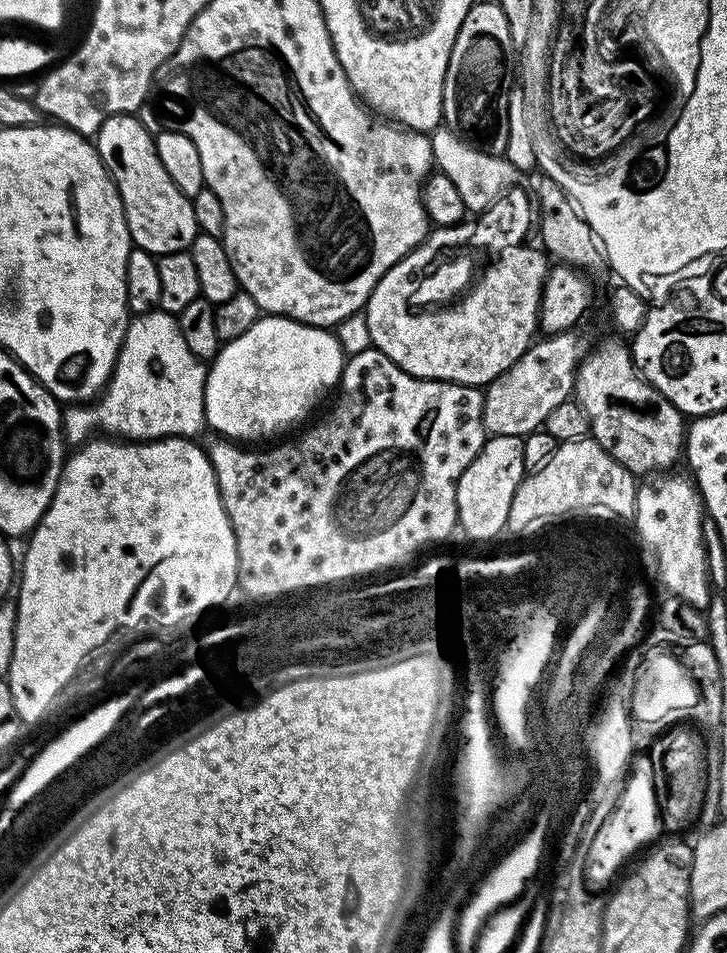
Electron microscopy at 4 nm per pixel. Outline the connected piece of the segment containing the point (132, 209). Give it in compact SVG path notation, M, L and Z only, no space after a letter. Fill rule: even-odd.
M132 114L106 118L96 132L94 147L116 183L133 245L157 258L191 249L198 235L192 201L170 182L166 166L158 162L154 136L145 130L140 119Z

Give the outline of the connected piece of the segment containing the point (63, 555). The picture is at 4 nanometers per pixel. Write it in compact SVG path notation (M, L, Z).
M170 436L167 440L147 442L125 442L119 438L92 438L83 446L77 447L73 451L76 452L73 456L71 453L67 457L64 474L60 478L60 485L56 487L54 498L46 514L30 533L30 539L27 541L29 542L28 549L24 552L24 564L22 560L22 571L18 576L20 600L15 601L16 637L14 638L14 654L6 679L10 686L10 694L14 694L14 698L20 704L20 712L29 714L31 717L34 714L43 713L44 704L52 701L52 691L59 688L59 683L67 679L69 674L76 669L76 659L80 654L84 654L84 648L92 648L92 640L100 640L98 608L118 608L118 600L132 600L132 616L136 616L136 612L140 610L140 602L142 602L140 595L154 588L154 582L157 582L158 576L164 578L164 592L182 590L185 594L190 592L192 598L200 598L200 614L202 614L202 606L212 610L225 603L220 597L220 584L226 586L228 597L237 591L238 582L228 582L228 570L232 570L230 576L239 577L240 574L236 535L220 497L214 466L210 462L207 451L203 447L199 448L196 443L195 439L178 436Z

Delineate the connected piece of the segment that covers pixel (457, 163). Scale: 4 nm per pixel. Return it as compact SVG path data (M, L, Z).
M447 126L433 129L430 142L435 165L439 168L439 171L444 172L446 176L454 182L454 186L458 189L458 194L462 197L465 211L469 213L474 212L474 214L481 214L485 212L503 192L509 190L511 187L515 187L519 183L520 173L506 157L492 156L486 152L481 152L467 141L460 139L460 137Z

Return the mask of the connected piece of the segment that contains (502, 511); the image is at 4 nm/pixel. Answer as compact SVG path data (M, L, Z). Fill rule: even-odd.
M489 435L474 462L466 466L456 487L456 518L470 539L492 540L507 529L510 502L514 502L514 494L526 475L524 444L518 436Z

